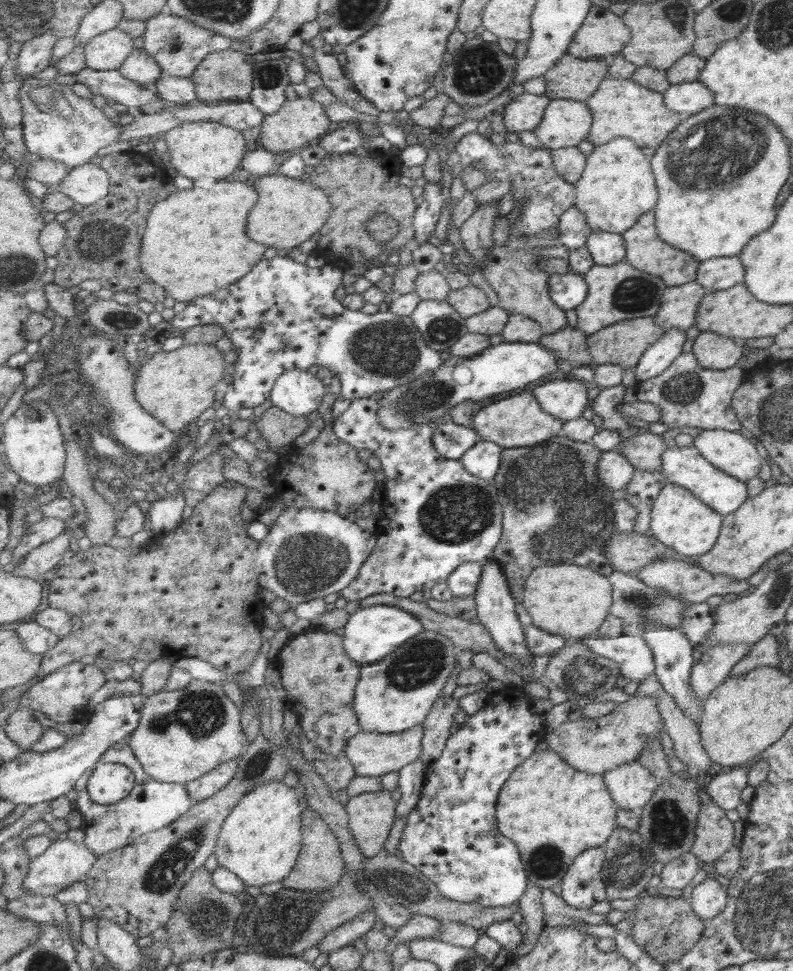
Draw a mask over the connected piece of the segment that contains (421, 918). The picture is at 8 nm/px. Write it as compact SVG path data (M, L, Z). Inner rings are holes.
M414 913L413 919L404 928L396 929L395 937L384 951L394 953L401 942L426 938L438 939L441 926L441 921L432 916Z

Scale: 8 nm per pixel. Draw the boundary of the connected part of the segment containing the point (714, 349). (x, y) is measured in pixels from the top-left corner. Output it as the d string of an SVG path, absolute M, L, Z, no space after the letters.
M706 331L694 341L693 351L705 368L726 370L736 367L747 349L737 346L731 338Z

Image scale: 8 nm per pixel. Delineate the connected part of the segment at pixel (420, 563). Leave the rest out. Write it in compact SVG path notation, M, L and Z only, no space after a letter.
M383 396L351 401L351 407L333 420L335 432L342 440L353 444L358 450L371 450L385 471L387 480L386 497L390 501L384 504L378 519L379 543L376 551L370 555L361 574L347 589L339 593L348 601L363 601L384 592L410 598L412 594L434 588L438 583L446 582L464 563L485 563L494 556L497 546L505 534L505 505L501 503L501 493L493 481L483 479L470 472L461 460L454 460L438 452L434 444L437 428L448 422L450 413L445 418L428 424L414 425L402 430L390 430L379 420Z

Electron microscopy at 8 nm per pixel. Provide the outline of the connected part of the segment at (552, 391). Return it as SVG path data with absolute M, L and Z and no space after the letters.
M568 378L554 379L534 390L546 412L564 421L582 418L592 404L595 392L593 385Z

